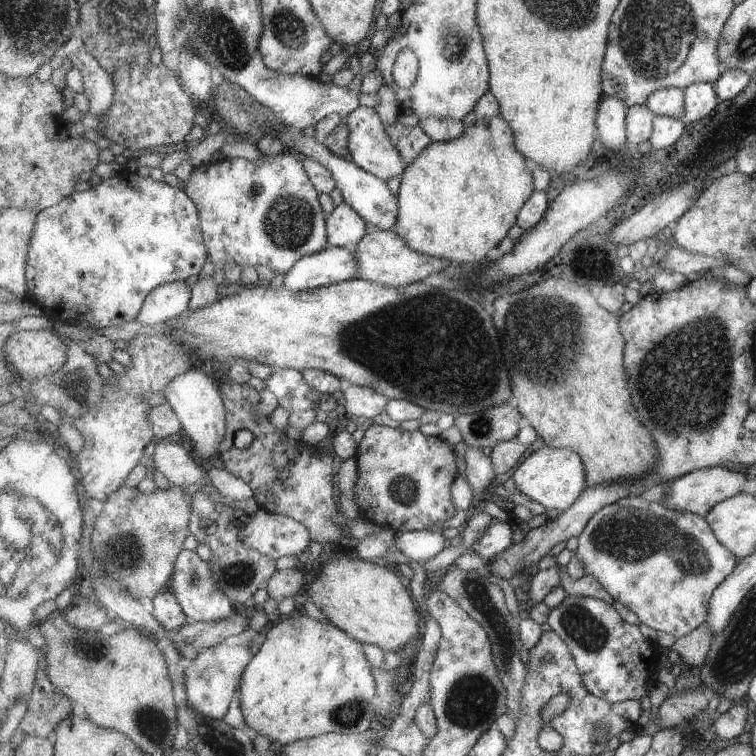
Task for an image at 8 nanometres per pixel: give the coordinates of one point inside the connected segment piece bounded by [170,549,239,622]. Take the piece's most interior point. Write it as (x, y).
(196, 587)

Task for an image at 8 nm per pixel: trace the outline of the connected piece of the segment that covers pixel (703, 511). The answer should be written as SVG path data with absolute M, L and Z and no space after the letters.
M709 467L683 475L671 482L670 490L663 494L663 504L673 510L689 511L705 516L720 502L744 493L747 476L743 472L735 472L724 467Z

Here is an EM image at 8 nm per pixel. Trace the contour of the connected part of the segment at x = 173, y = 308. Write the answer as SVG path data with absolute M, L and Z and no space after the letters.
M185 281L158 286L148 297L135 321L144 325L161 324L179 318L190 309L192 288Z

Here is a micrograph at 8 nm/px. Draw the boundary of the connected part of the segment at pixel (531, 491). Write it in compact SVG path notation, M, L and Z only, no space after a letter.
M544 445L529 453L512 474L517 491L540 503L546 509L570 509L586 490L586 470L580 454L569 449L556 449Z

